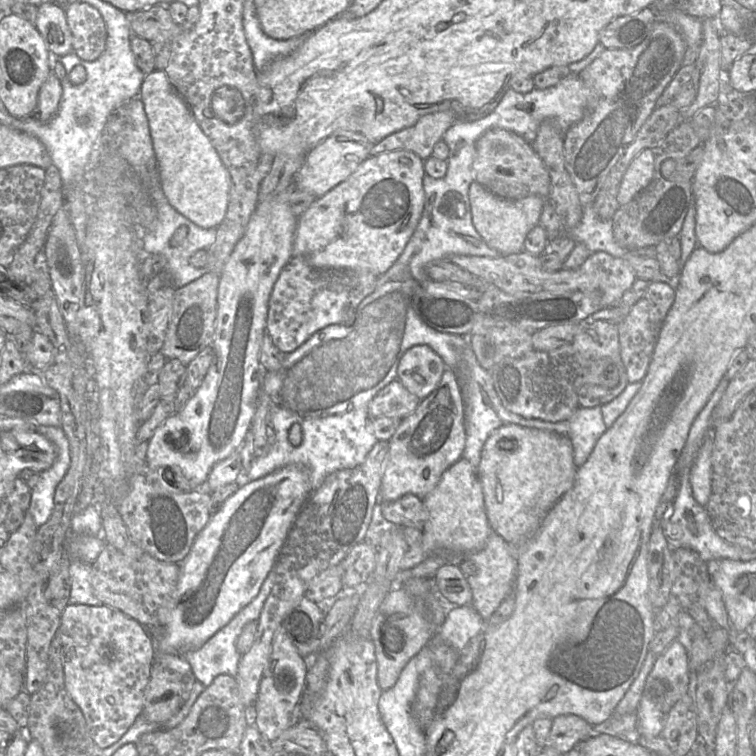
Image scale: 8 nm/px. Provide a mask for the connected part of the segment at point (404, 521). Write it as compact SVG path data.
M405 494L395 501L381 500L379 506L383 517L400 527L421 530L429 517L423 497L414 494Z

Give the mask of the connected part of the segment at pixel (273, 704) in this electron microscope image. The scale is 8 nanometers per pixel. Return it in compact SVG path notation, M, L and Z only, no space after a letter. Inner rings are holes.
M279 627L272 639L269 660L263 670L256 701L253 705L253 725L270 742L274 741L290 725L296 724L296 707L299 705L304 688L306 674L313 655L303 658L287 636L283 627Z

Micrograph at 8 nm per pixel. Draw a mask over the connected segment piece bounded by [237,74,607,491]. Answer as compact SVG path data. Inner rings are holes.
M572 74L558 84L546 89L535 87L528 93L520 93L509 88L490 114L474 121L456 120L450 126L442 138L449 149L449 155L446 159L447 172L442 178L434 178L425 173L423 177L425 201L421 219L401 255L384 274L378 276L375 289L356 308L354 321L331 324L315 332L296 350L286 355L280 370L264 373L262 391L270 399L270 419L275 431L275 442L266 454L254 457L253 434L247 432L237 451L241 457L242 471L247 472L249 482L260 479L279 468L298 465L309 471L311 489L314 491L322 485L329 474L359 466L378 441L369 427L371 418L368 413L368 405L380 390L397 379L399 359L408 349L416 345L430 346L444 360L447 369L453 369L458 374L465 404L466 443L462 457L468 460L476 471L481 460L483 446L488 437L495 429L508 424L517 424L565 435L572 442L575 464L579 467L587 461L596 443L607 430L601 406L592 408L579 406L569 419L560 422L549 422L535 418L527 419L510 412L502 405L495 391L490 370L484 369L479 364L470 344L470 334L444 333L427 326L414 310L412 298L422 288L423 283L430 279L426 269L434 261L448 260L452 255L501 256L497 250L485 242L472 223L469 187L475 181L473 162L476 155L477 140L489 129L502 128L522 136L531 144L537 136L540 124L546 119L553 120L557 128L564 134L589 111L589 95L590 89L578 77L578 74ZM294 424L299 424L302 431L302 441L298 446L293 445L289 440L289 431Z

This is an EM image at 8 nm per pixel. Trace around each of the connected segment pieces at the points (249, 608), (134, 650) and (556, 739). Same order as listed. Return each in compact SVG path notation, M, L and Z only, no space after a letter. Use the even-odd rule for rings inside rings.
M271 568L267 577L265 578L261 588L256 597L244 606L235 616L213 636L211 636L202 646L186 651L183 656L190 663L193 674L198 682L204 686L212 683L214 678L218 675L227 674L235 677L238 673L238 666L240 661L240 653L237 649L237 639L241 634L243 628L252 621L257 621L264 602L269 595L274 584L274 570Z
M68 604L61 614L55 637L60 638L64 652L65 688L83 713L93 741L101 749L106 749L116 743L142 715L144 691L157 652L156 641L137 620L106 605Z
M561 715L552 720L551 731L542 749L554 749L566 755L585 740L597 735L593 726L576 715Z

